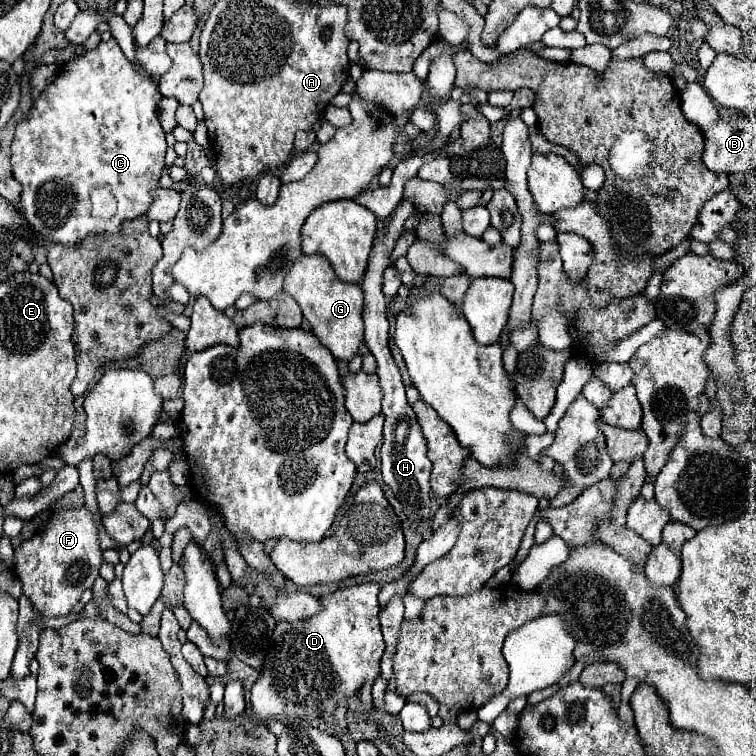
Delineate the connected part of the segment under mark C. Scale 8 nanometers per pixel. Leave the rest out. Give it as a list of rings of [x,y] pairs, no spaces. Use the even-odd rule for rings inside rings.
[[[111,37],[107,43],[99,43],[97,49],[87,51],[85,55],[67,61],[61,69],[57,79],[45,89],[41,91],[39,99],[33,103],[29,115],[15,127],[15,139],[11,143],[11,165],[13,165],[13,177],[23,185],[23,193],[21,193],[21,211],[25,211],[25,219],[31,223],[31,227],[35,229],[35,233],[61,243],[61,245],[77,245],[81,239],[85,239],[89,233],[119,233],[121,223],[127,219],[137,219],[141,217],[149,205],[151,205],[151,191],[159,187],[159,179],[161,179],[161,171],[165,165],[165,131],[159,123],[159,101],[161,101],[161,93],[157,93],[157,83],[151,77],[143,77],[139,73],[139,69],[123,55],[119,43]]]

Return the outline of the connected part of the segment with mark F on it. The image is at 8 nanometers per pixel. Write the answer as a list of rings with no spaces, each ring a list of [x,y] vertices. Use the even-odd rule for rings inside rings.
[[[83,507],[55,511],[37,537],[15,549],[15,575],[23,585],[23,595],[47,617],[67,615],[85,589],[91,589],[99,577],[103,549],[99,545],[99,525],[91,511]]]

